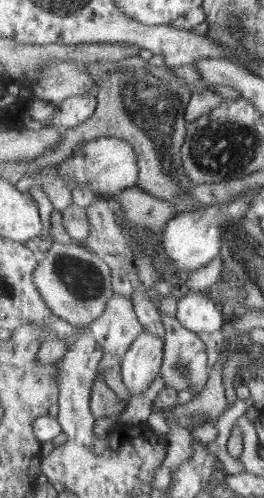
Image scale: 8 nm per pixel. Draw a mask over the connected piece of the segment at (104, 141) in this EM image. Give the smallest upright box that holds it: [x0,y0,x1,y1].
[58,137,139,198]

